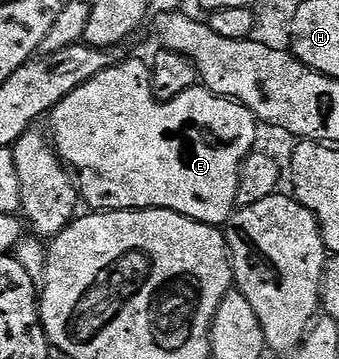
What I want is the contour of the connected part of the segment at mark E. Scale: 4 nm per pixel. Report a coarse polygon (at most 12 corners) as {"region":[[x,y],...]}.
{"region":[[129,58],[48,120],[80,199],[224,226],[259,121]]}

